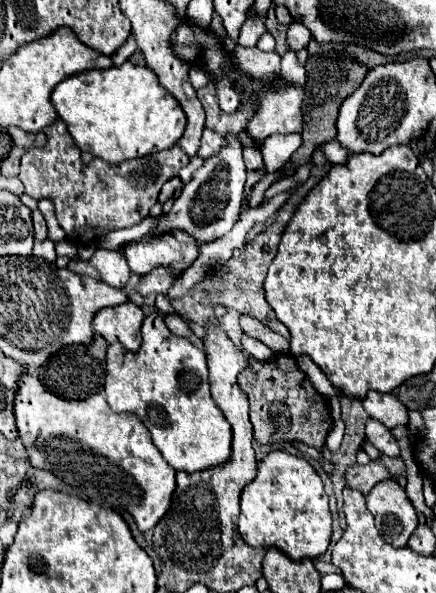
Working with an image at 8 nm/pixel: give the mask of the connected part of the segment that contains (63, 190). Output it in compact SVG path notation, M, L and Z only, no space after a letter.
M58 118L48 128L42 128L42 132L48 140L46 146L28 148L24 152L18 178L28 196L34 200L48 198L54 204L56 220L70 242L94 242L112 230L140 224L156 204L162 184L178 176L178 170L188 164L188 156L180 146L172 146L152 156L124 160L120 164L108 164L98 158L84 164L64 120Z

